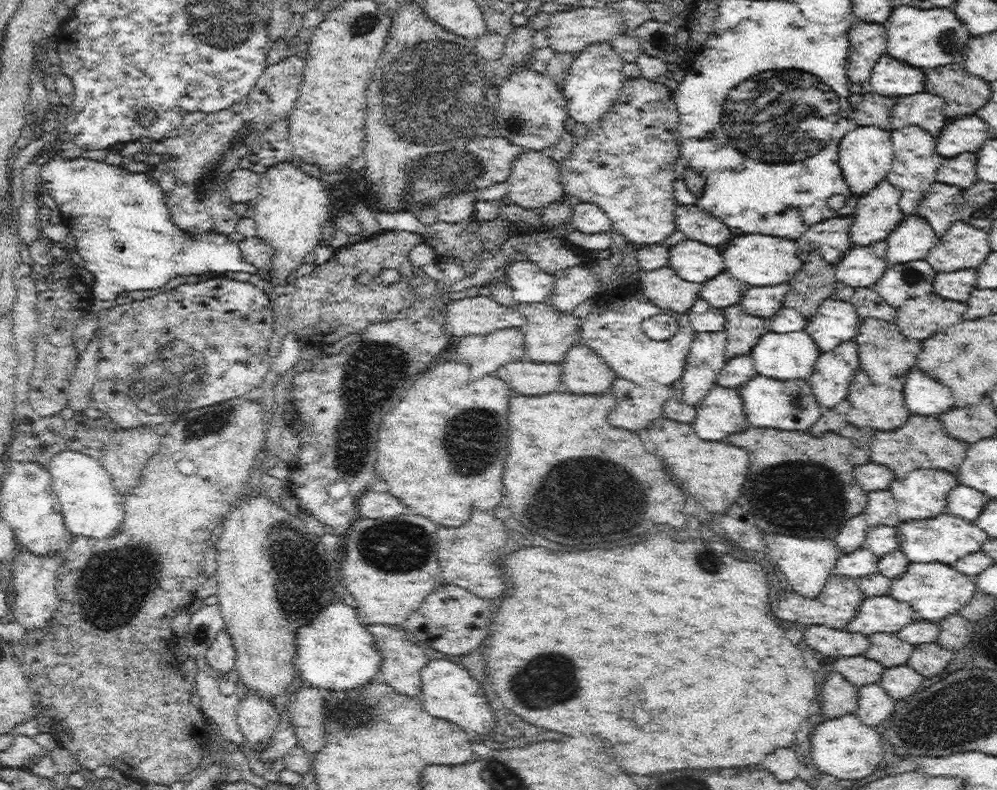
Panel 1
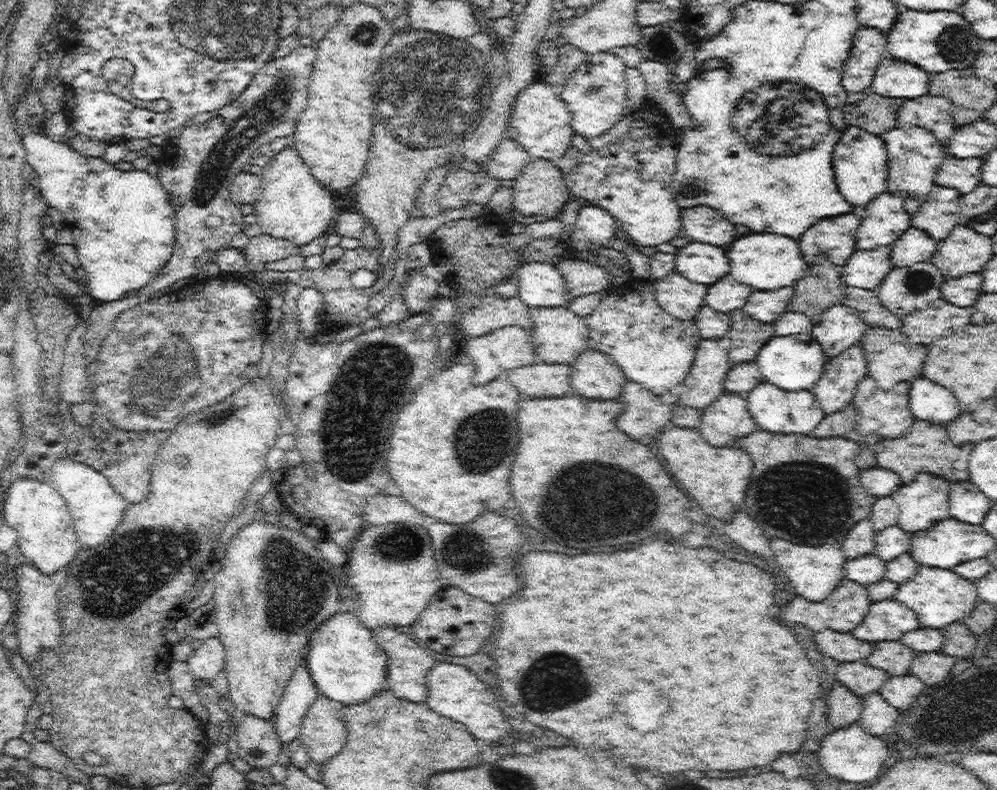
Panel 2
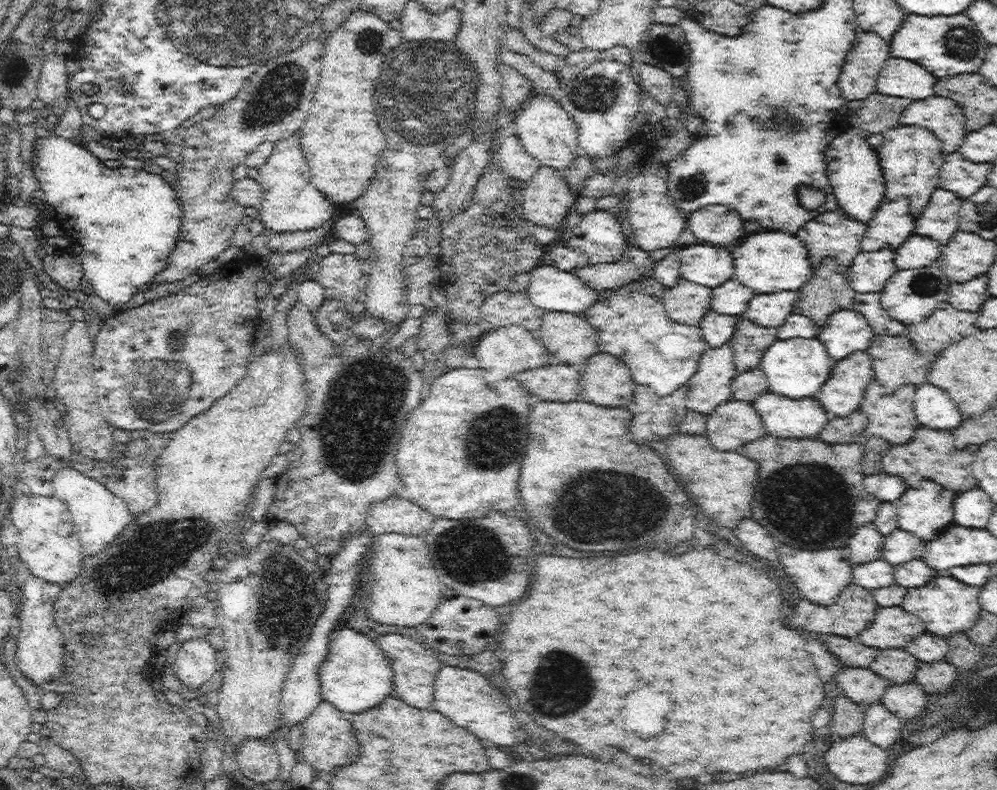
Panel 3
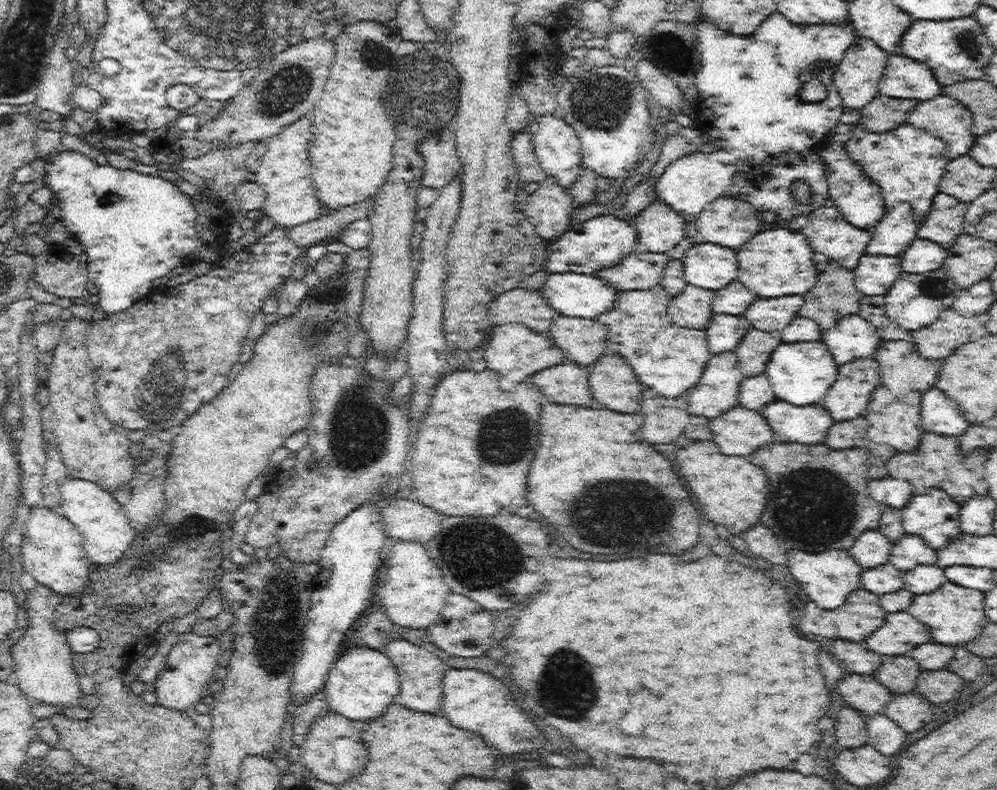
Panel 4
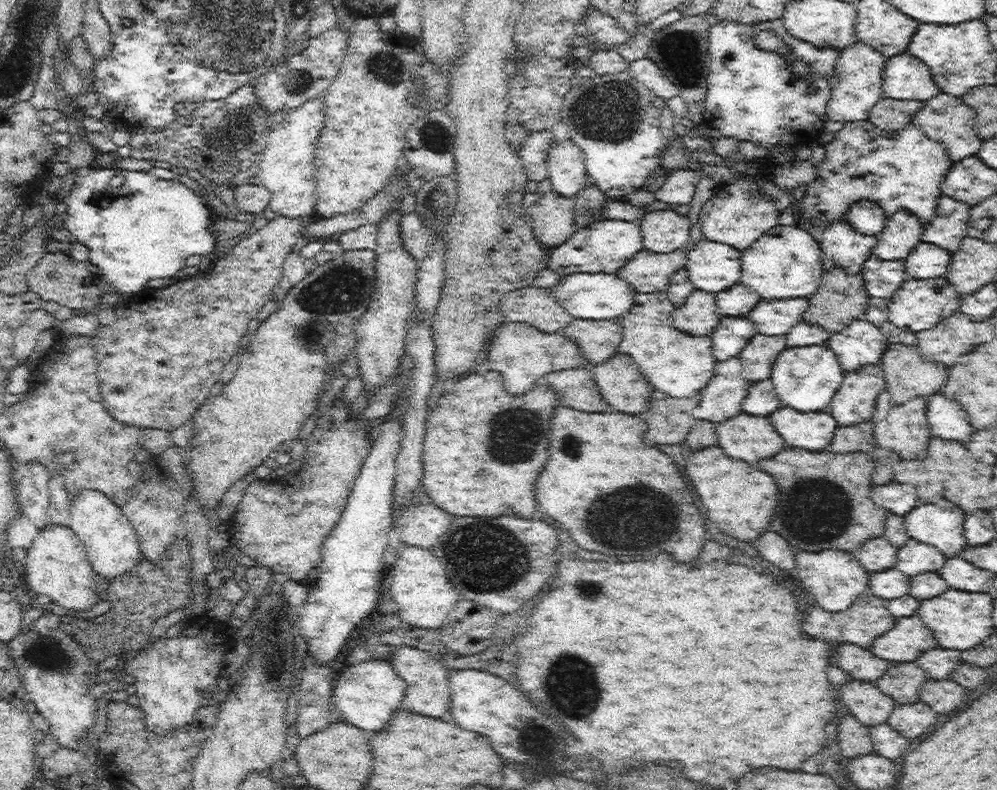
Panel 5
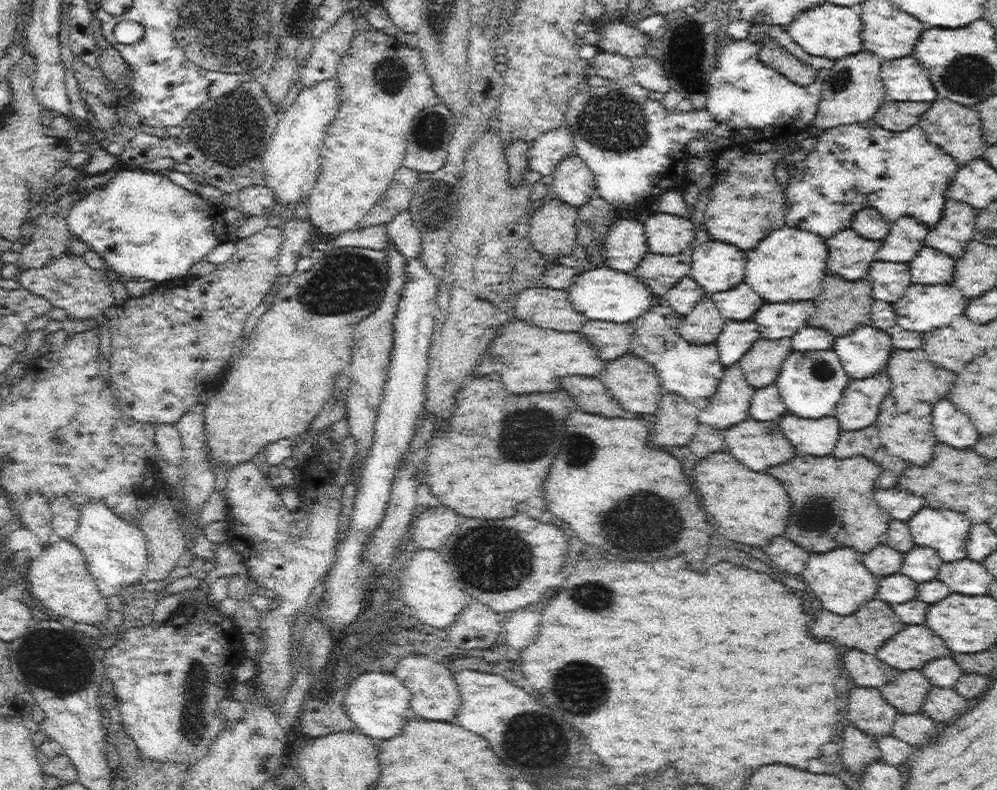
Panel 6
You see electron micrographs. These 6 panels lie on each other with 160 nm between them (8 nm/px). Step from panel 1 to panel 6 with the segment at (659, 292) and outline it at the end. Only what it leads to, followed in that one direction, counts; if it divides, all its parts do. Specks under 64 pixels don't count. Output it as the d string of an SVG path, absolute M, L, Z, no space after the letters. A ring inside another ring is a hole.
M704 297L690 316L679 324L680 336L691 345L707 345L716 342L727 320L721 316L710 297Z

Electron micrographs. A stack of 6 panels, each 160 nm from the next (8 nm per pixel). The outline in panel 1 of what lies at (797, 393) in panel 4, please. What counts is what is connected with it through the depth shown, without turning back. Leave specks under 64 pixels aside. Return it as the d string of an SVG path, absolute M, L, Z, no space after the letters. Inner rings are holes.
M800 330L789 333L770 331L763 334L750 355L754 359L758 375L778 381L794 381L808 380L810 378L821 353L814 339L805 330Z

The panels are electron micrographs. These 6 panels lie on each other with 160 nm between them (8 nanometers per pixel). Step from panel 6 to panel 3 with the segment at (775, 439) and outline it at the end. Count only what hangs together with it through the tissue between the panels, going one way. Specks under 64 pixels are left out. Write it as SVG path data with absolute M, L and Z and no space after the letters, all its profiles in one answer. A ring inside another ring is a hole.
M733 398L707 415L704 434L716 450L740 450L767 432L753 403Z

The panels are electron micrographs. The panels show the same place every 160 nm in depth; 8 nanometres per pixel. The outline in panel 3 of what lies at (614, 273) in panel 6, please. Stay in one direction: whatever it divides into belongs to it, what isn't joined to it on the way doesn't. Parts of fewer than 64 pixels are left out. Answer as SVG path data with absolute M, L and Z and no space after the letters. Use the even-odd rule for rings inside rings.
M539 265L530 272L530 282L525 290L532 304L546 311L586 313L598 302L598 291L584 282L575 272L566 272L554 266Z

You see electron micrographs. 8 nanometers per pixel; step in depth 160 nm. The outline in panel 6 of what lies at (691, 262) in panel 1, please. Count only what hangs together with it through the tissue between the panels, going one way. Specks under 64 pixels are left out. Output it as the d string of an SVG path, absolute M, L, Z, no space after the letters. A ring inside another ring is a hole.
M710 240L692 249L689 276L709 294L730 290L744 280L746 256L740 248L728 242Z

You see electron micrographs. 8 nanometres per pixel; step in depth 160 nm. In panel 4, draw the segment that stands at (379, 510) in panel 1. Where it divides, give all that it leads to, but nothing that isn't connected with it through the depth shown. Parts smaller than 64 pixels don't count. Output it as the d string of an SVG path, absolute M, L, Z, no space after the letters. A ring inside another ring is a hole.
M414 498L389 500L382 510L387 536L398 541L430 542L442 524L442 516Z

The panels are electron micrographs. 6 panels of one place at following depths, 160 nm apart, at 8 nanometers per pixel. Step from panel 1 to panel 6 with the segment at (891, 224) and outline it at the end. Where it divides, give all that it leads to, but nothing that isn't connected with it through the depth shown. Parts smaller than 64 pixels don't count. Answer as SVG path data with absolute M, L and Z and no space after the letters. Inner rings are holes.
M900 218L890 227L890 234L877 254L878 261L912 262L916 254L924 248L928 226L920 224L916 218Z

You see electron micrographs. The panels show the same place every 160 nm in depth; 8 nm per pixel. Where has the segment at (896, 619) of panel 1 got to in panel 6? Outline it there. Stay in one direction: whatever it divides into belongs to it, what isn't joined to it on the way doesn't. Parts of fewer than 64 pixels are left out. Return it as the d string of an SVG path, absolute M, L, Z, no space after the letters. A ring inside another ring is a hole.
M927 624L908 626L896 638L887 640L877 658L898 671L922 670L932 661L951 657L950 649Z

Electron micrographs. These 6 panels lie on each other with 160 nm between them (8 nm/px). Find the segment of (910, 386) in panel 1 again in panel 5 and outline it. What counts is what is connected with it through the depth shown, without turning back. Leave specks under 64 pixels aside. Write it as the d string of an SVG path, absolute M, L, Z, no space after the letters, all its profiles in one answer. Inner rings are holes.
M936 394L928 404L928 424L936 438L956 440L956 442L968 440L974 434L974 428L970 426L966 416L968 414L962 410L960 404L950 402L942 394Z

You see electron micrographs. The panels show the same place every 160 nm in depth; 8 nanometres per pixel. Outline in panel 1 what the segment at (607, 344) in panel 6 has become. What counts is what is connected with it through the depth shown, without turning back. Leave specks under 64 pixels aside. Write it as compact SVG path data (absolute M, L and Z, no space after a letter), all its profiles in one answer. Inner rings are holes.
M514 302L514 308L525 317L525 323L522 326L525 334L525 359L537 363L561 363L567 356L568 348L576 345L580 340L581 318L556 309L548 302L532 302L524 304L523 302Z

